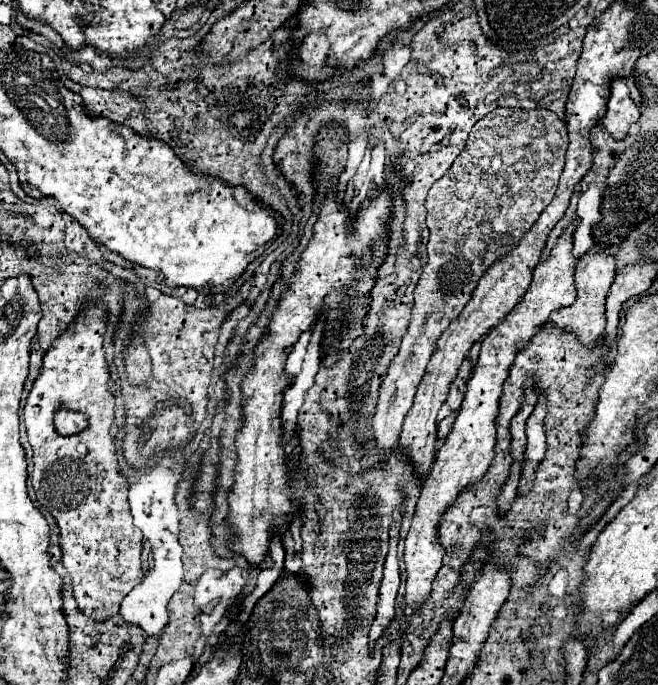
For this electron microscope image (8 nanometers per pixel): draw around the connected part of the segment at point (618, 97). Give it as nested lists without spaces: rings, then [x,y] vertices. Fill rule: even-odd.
[[[613,79],[611,81],[611,95],[607,101],[607,113],[601,119],[603,127],[615,137],[623,139],[633,123],[639,119],[639,107],[631,99],[627,79]]]

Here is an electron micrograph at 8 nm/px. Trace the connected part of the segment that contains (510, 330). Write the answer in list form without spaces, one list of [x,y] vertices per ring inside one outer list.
[[[569,225],[563,235],[557,239],[551,255],[541,261],[533,271],[533,281],[525,293],[525,297],[515,305],[515,309],[493,327],[481,343],[481,353],[477,365],[473,369],[473,377],[467,383],[467,393],[459,415],[453,423],[453,431],[437,449],[435,463],[431,473],[421,489],[417,509],[413,515],[413,523],[409,535],[405,539],[405,565],[407,565],[407,595],[405,607],[419,607],[427,595],[431,593],[431,583],[441,567],[443,547],[439,547],[439,539],[435,539],[435,523],[439,515],[455,503],[457,495],[485,475],[491,459],[495,457],[495,415],[499,413],[499,391],[503,389],[503,379],[507,379],[507,371],[515,359],[517,347],[527,343],[535,331],[549,319],[551,311],[559,307],[567,307],[575,301],[575,265],[577,257],[573,255],[573,233],[575,225]]]

